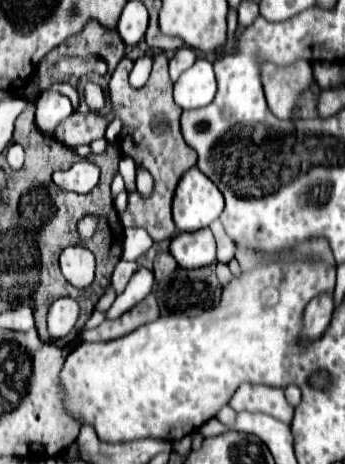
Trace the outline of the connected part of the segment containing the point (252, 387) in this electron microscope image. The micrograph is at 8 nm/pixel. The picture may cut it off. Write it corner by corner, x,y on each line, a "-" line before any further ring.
243,382
233,394
229,404
235,412
241,412
241,410
263,412
281,422
291,422
293,418
293,406
287,402
285,392
281,388
271,388
265,384

